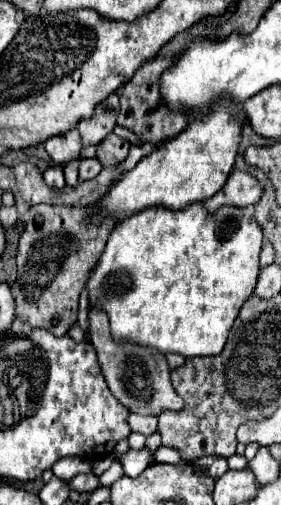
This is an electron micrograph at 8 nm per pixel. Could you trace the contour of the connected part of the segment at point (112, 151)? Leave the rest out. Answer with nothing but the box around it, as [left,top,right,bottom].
[98,134,130,166]

